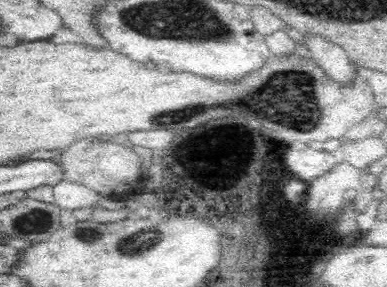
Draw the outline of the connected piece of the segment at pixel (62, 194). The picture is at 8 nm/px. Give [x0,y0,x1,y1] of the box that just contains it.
[53,177,104,209]

